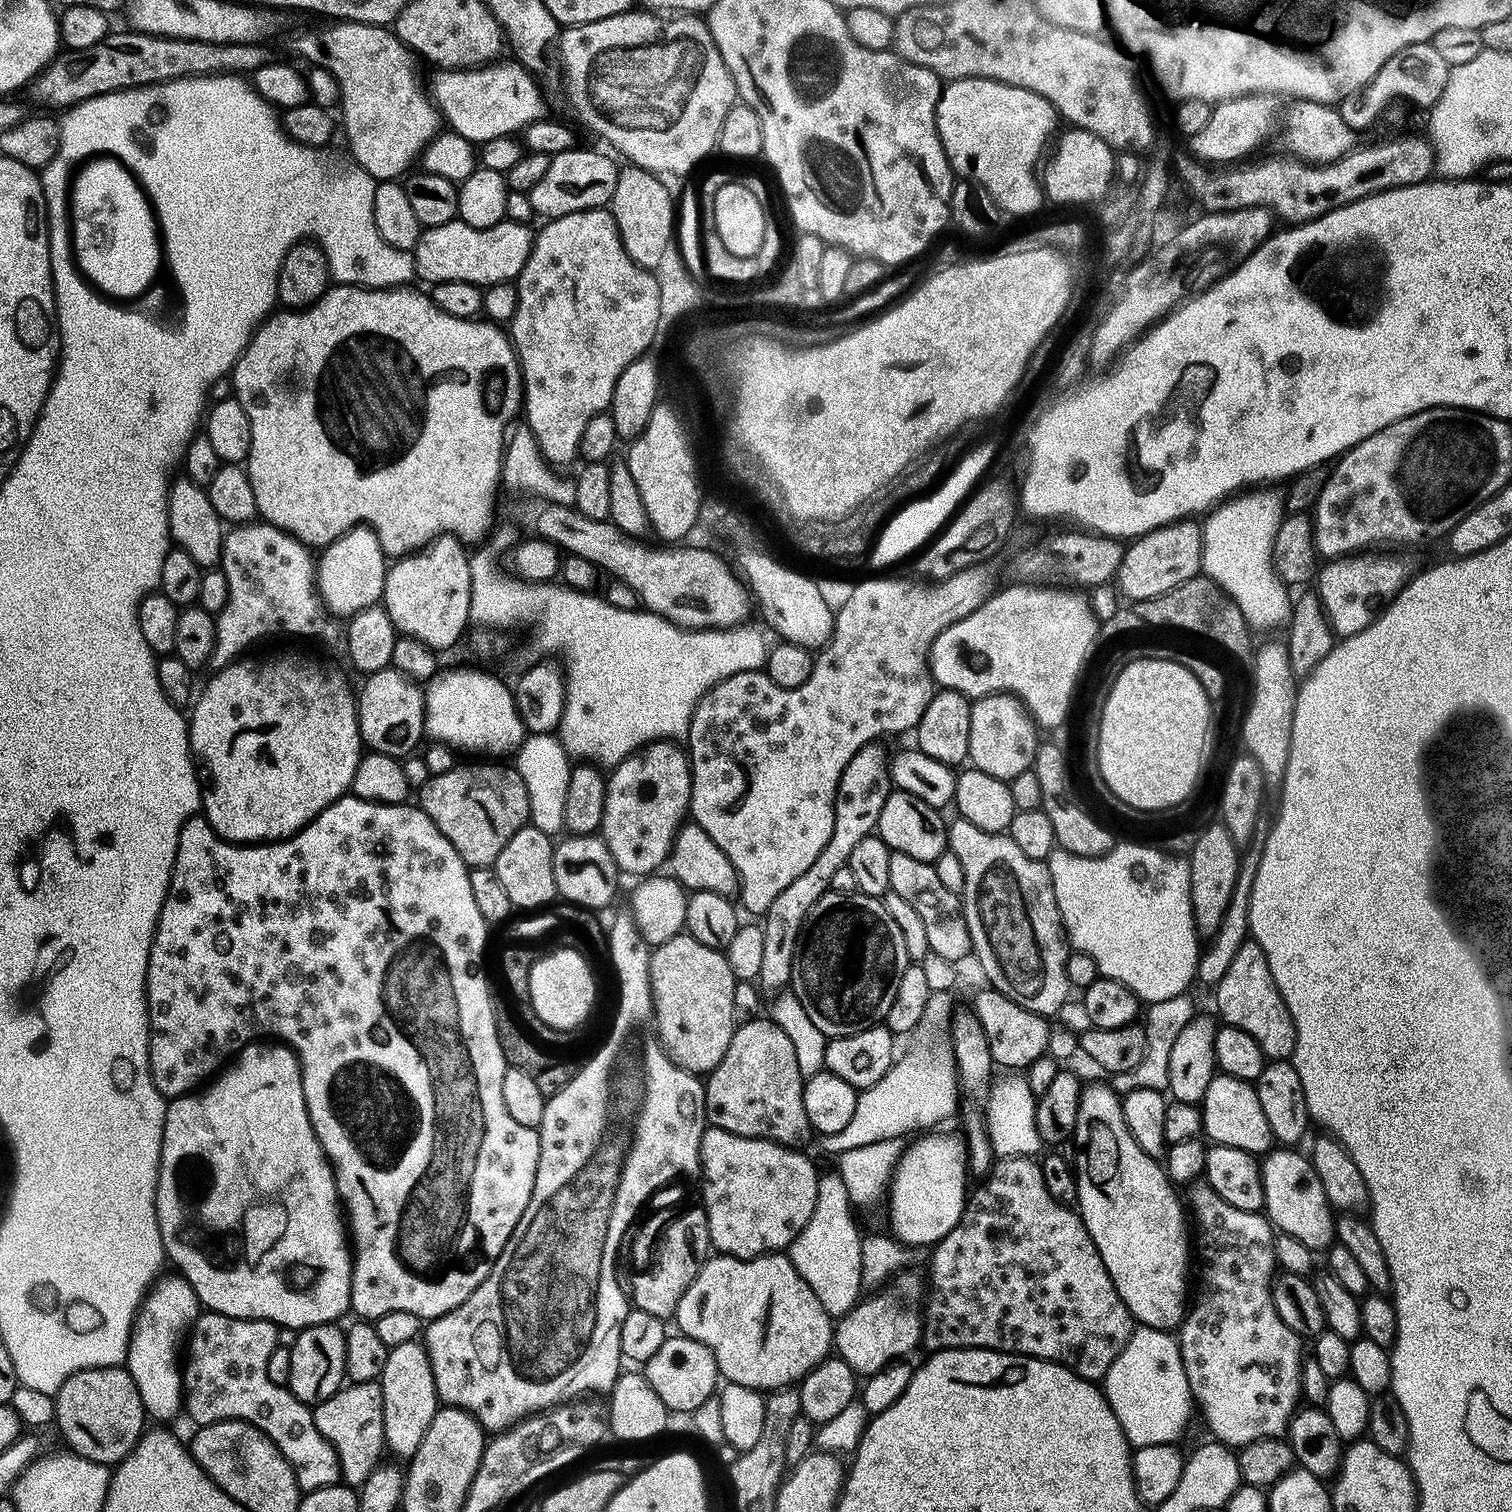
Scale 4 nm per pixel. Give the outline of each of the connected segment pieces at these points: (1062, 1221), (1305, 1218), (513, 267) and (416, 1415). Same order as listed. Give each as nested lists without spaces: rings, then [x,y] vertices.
[[[1010,1156],[1001,1159],[993,1167],[983,1181],[984,1187],[978,1192],[973,1191],[969,1195],[964,1213],[954,1230],[946,1234],[931,1249],[932,1252],[932,1280],[930,1276],[930,1291],[926,1296],[924,1308],[924,1335],[923,1347],[932,1352],[942,1352],[945,1348],[985,1348],[995,1352],[1015,1352],[1017,1356],[1033,1356],[1039,1360],[1049,1360],[1055,1364],[1061,1364],[1074,1374],[1078,1374],[1084,1380],[1093,1382],[1103,1381],[1104,1376],[1110,1370],[1114,1358],[1122,1354],[1128,1339],[1134,1331],[1134,1321],[1126,1302],[1118,1294],[1106,1266],[1102,1262],[1102,1254],[1098,1254],[1098,1246],[1094,1246],[1094,1238],[1084,1225],[1084,1219],[1080,1217],[1075,1207],[1058,1202],[1054,1194],[1046,1188],[1044,1169],[1033,1157]]]
[[[1280,1146],[1263,1157],[1260,1164],[1260,1180],[1264,1183],[1263,1211],[1283,1235],[1298,1238],[1307,1248],[1324,1250],[1333,1243],[1336,1234],[1334,1209],[1326,1198],[1326,1190],[1322,1190],[1311,1159],[1296,1151],[1300,1150]]]
[[[459,218],[437,228],[425,227],[414,249],[419,279],[461,280],[481,286],[515,281],[532,252],[534,232],[530,229],[528,224],[516,224],[510,219],[489,228],[475,228]]]
[[[404,1340],[393,1347],[379,1378],[384,1407],[384,1442],[389,1453],[410,1458],[418,1450],[438,1407],[434,1374],[423,1343]]]

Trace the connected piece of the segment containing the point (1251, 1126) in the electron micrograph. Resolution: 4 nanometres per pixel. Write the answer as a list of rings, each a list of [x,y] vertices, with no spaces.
[[[1223,1074],[1213,1076],[1210,1086],[1205,1090],[1202,1113],[1202,1132],[1212,1144],[1225,1144],[1253,1154],[1267,1153],[1273,1147],[1274,1137],[1270,1122],[1266,1122],[1266,1114],[1262,1114],[1255,1087],[1247,1080]]]

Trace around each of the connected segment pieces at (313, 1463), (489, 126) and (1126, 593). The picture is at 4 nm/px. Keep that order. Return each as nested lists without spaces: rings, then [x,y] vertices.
[[[201,1311],[200,1317],[193,1324],[190,1335],[186,1340],[186,1363],[182,1368],[182,1379],[184,1382],[184,1399],[182,1401],[183,1411],[188,1412],[188,1416],[193,1420],[193,1425],[213,1424],[214,1422],[222,1422],[223,1420],[244,1420],[248,1424],[253,1424],[258,1430],[262,1430],[262,1434],[266,1434],[270,1438],[270,1442],[274,1442],[274,1446],[278,1446],[280,1453],[286,1458],[286,1462],[290,1462],[290,1466],[294,1470],[294,1478],[298,1482],[301,1493],[313,1492],[314,1490],[322,1490],[331,1484],[341,1483],[340,1479],[340,1463],[338,1462],[338,1454],[334,1450],[334,1446],[330,1442],[326,1442],[326,1438],[322,1438],[318,1426],[314,1426],[314,1418],[312,1417],[312,1408],[303,1404],[287,1386],[281,1386],[270,1382],[270,1374],[266,1374],[266,1366],[270,1363],[270,1354],[274,1354],[274,1350],[278,1347],[276,1340],[277,1325],[270,1323],[268,1320],[243,1320],[242,1318],[234,1318],[227,1316],[221,1312]]]
[[[492,62],[467,70],[433,71],[436,73],[432,76],[430,99],[447,127],[464,140],[496,140],[511,132],[519,133],[545,115],[545,97],[533,73],[518,62],[500,63]]]
[[[1182,522],[1175,525],[1169,525],[1166,528],[1157,529],[1155,532],[1149,532],[1139,542],[1131,543],[1128,550],[1121,555],[1120,563],[1114,575],[1116,582],[1115,591],[1128,600],[1134,602],[1148,602],[1154,598],[1161,599],[1169,592],[1179,588],[1187,580],[1197,579],[1201,573],[1200,553],[1201,553],[1201,529],[1194,528],[1190,522]]]

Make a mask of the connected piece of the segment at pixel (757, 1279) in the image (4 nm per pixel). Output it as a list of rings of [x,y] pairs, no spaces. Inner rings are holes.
[[[719,1254],[713,1255],[707,1262],[701,1263],[699,1274],[694,1278],[694,1282],[690,1282],[686,1294],[682,1294],[682,1298],[676,1307],[674,1323],[680,1327],[677,1329],[683,1335],[702,1342],[702,1346],[710,1349],[716,1359],[716,1365],[721,1377],[727,1383],[737,1384],[743,1388],[755,1388],[764,1394],[778,1388],[787,1388],[803,1380],[804,1375],[810,1370],[814,1370],[822,1361],[829,1359],[830,1353],[834,1348],[833,1317],[828,1315],[828,1311],[824,1309],[822,1302],[818,1302],[818,1297],[814,1295],[814,1290],[810,1290],[810,1286],[806,1286],[802,1274],[798,1274],[798,1270],[794,1270],[791,1255],[788,1254],[756,1256],[752,1260],[739,1260],[733,1256],[722,1256]]]

